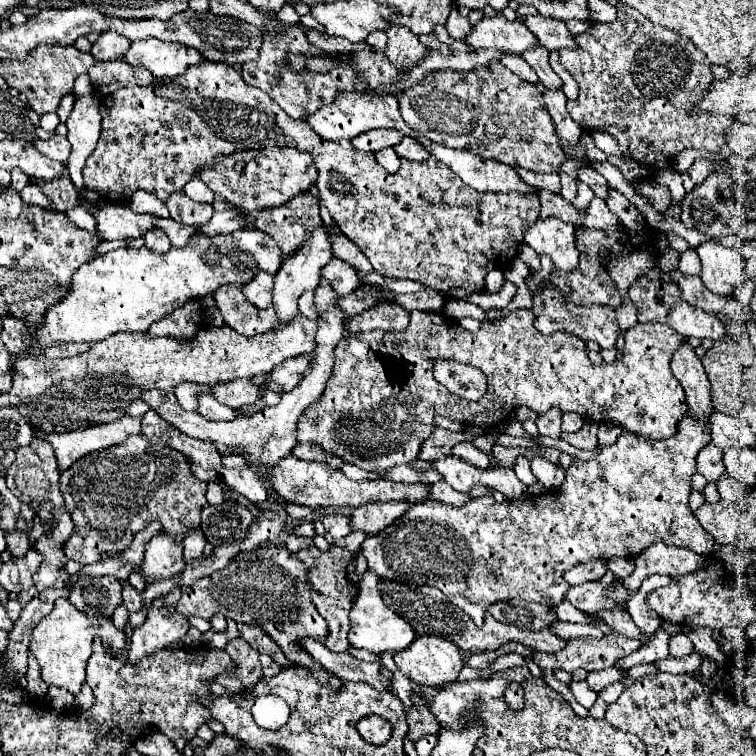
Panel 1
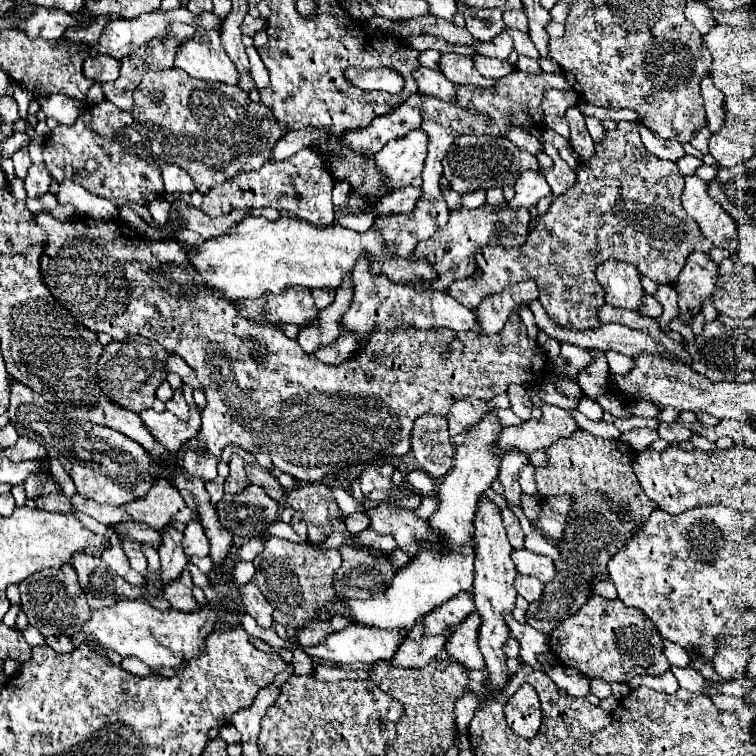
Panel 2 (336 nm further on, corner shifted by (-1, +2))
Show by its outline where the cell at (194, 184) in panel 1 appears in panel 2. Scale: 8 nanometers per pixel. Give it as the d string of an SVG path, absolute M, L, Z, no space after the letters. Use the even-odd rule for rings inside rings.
M162 165L162 179L164 179L166 193L176 193L176 191L194 193L196 191L192 177L176 165Z

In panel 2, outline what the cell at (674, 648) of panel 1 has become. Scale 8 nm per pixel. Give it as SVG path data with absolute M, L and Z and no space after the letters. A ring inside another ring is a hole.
M726 647L726 649L718 649L712 663L714 663L714 669L720 673L722 679L732 681L732 679L740 679L744 675L748 657L750 657L748 649Z

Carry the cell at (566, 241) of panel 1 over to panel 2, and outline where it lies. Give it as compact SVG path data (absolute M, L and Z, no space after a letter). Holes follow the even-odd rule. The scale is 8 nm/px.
M524 171L514 185L514 191L516 191L514 199L508 203L510 209L520 209L520 207L534 209L540 197L546 197L552 193L540 171Z

